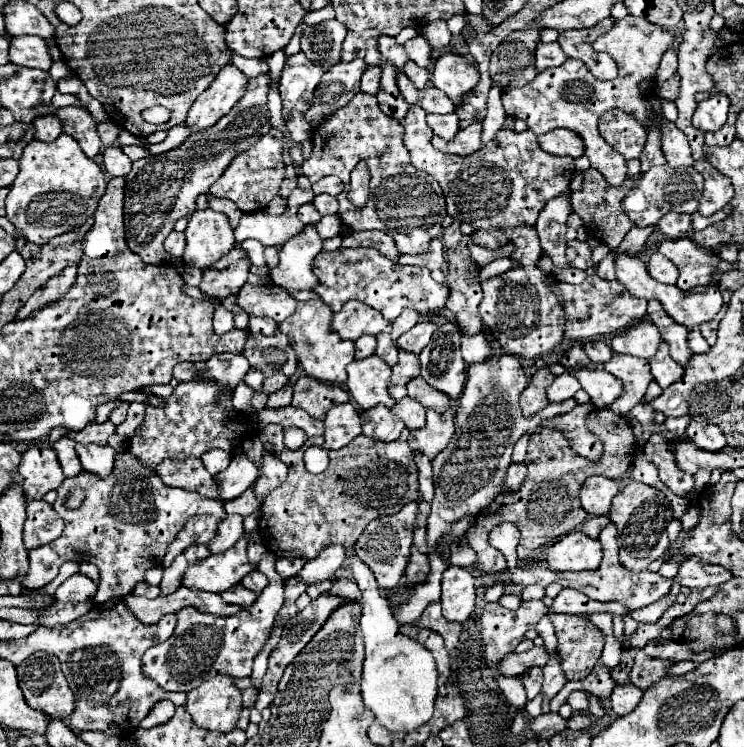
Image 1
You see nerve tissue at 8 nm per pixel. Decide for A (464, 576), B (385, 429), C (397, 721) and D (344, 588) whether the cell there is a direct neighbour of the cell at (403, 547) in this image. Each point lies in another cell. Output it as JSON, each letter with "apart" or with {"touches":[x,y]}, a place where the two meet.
{"A":"apart","B":"apart","C":{"touches":[368,567]},"D":"apart"}

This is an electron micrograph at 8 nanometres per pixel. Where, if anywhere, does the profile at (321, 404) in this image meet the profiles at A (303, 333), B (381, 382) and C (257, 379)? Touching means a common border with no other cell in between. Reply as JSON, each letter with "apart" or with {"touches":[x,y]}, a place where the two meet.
{"A":{"touches":[324,382]},"B":{"touches":[347,392]},"C":"apart"}

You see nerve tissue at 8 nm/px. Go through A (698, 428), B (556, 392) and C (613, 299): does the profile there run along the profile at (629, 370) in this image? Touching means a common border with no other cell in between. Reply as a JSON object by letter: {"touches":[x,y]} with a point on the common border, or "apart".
{"A":"apart","B":"apart","C":"apart"}

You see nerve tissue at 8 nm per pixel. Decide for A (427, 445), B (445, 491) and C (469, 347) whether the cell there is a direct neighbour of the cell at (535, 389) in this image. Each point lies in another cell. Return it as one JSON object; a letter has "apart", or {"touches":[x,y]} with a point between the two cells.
{"A":"apart","B":{"touches":[519,403]},"C":"apart"}

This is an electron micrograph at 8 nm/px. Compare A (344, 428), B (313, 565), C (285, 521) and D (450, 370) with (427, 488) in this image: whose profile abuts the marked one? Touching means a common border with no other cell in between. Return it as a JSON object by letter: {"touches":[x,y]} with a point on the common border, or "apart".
{"A":"apart","B":"apart","C":{"touches":[417,474]},"D":"apart"}

